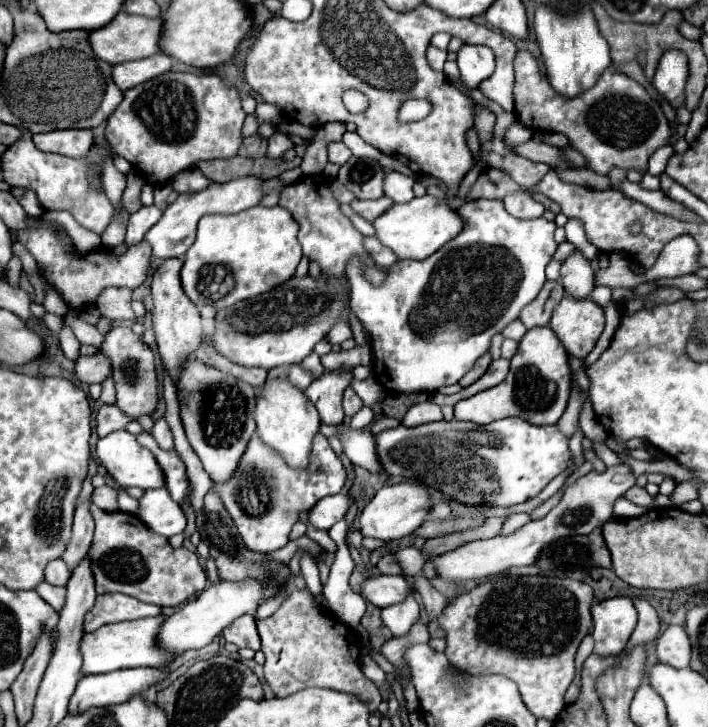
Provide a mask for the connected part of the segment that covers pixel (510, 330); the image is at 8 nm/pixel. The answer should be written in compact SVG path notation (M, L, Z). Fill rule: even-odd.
M515 320L515 322L511 322L501 334L503 334L505 338L511 338L511 340L521 340L521 338L525 336L525 332L527 332L527 328L523 326L523 322L521 322L521 320Z

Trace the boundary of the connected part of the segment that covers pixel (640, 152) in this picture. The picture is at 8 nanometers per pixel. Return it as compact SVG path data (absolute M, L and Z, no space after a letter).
M529 52L515 56L515 116L531 130L561 132L569 138L571 148L587 158L587 166L597 174L607 174L613 166L623 170L647 168L649 156L669 142L669 122L661 106L633 78L605 70L599 82L579 98L563 98L551 90L541 74L539 62Z

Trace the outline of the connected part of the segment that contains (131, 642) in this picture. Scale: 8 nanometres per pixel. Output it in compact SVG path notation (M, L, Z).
M163 614L159 618L143 618L143 620L131 620L131 622L117 622L117 624L105 624L95 632L85 632L81 638L81 654L83 654L83 666L81 674L103 674L113 672L121 668L139 668L139 666L161 666L169 662L171 658L161 654L155 644L155 634L159 624L163 622Z

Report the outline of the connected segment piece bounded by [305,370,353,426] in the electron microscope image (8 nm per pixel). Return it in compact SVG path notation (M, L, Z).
M349 370L345 372L325 372L321 378L317 378L305 392L307 398L315 404L319 410L319 416L323 424L339 424L343 422L343 408L341 398L345 388L351 384L353 374Z

